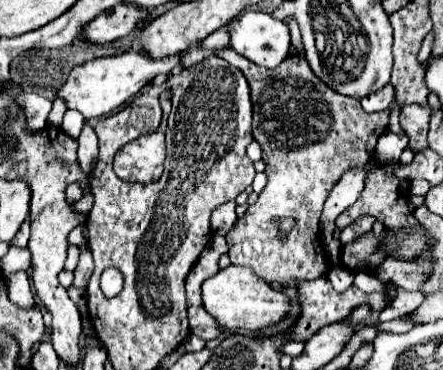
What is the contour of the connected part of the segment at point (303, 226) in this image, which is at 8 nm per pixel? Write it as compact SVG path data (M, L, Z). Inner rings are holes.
M231 49L215 51L215 55L221 57L221 59L225 59L227 63L235 65L235 67L245 75L245 79L247 79L247 83L249 83L249 89L251 89L251 103L253 103L253 137L255 137L255 141L261 145L261 149L263 149L263 163L267 165L267 167L265 167L267 185L265 185L265 189L259 193L257 203L255 203L255 205L249 205L247 211L245 211L245 215L239 217L239 219L235 221L235 225L231 227L231 231L225 235L227 243L231 243L231 249L229 249L231 263L233 263L233 265L249 265L249 267L253 267L255 273L257 273L259 277L263 277L267 283L279 283L279 285L287 285L287 283L293 283L293 281L309 281L309 279L317 279L317 277L321 277L321 275L327 275L329 263L327 263L319 237L319 217L321 217L323 203L325 203L325 199L327 199L331 187L339 181L339 177L343 175L345 169L349 169L349 167L359 167L359 165L368 164L369 161L373 160L377 137L381 137L381 135L389 129L389 111L365 113L365 111L361 109L361 105L359 105L357 99L353 99L353 97L343 97L343 95L335 93L333 89L329 89L329 87L311 71L307 59L287 57L279 67L275 67L275 69L265 69L265 67L259 67L259 65L251 63L249 59L243 59L239 53L235 53L235 51L231 51ZM285 217L293 217L293 219L295 219L295 225L293 225L293 229L285 235L285 241L279 241L279 221L285 219Z

